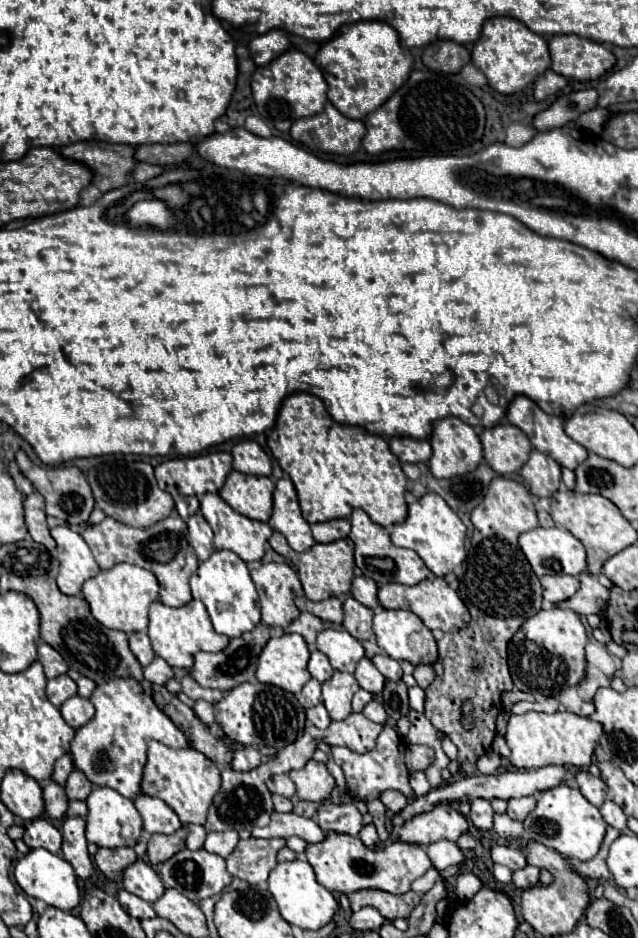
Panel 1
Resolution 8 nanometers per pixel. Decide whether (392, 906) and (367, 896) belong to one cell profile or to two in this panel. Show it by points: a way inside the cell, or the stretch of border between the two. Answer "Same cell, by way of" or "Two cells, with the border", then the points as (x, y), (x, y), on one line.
Same cell, by way of (391, 908)

